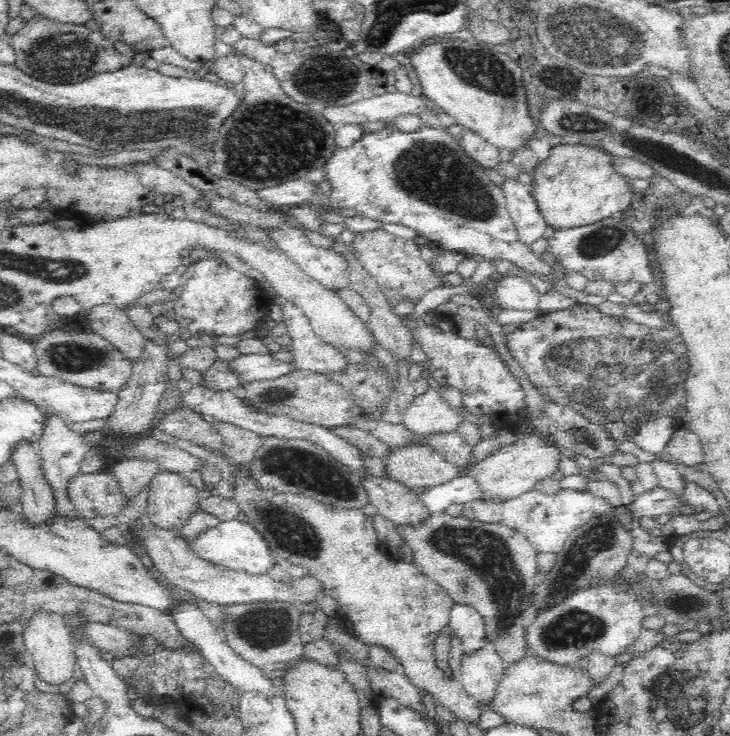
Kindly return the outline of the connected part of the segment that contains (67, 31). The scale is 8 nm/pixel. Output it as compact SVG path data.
M42 15L33 16L21 30L7 37L7 41L16 57L15 66L28 76L50 84L74 84L96 74L117 72L133 65L133 56L120 54L115 43L100 29L91 30Z

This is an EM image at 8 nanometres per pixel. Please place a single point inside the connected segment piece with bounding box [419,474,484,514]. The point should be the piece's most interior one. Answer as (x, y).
(463, 489)

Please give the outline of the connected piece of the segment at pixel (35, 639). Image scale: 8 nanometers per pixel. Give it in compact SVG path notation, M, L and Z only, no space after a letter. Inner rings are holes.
M36 609L25 622L24 630L21 632L25 650L37 662L34 666L37 678L54 686L64 684L68 679L78 676L73 644L65 626L61 614Z

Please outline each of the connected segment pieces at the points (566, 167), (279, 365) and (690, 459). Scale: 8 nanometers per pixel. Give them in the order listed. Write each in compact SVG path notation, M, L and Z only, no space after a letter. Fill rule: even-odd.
M553 143L549 157L536 166L530 187L548 226L555 230L586 226L629 208L635 197L635 188L629 177L614 169L612 162L615 157L600 145Z
M245 354L228 361L240 374L240 380L248 382L278 378L296 370L294 360L276 359L273 354Z
M682 426L674 432L674 436L666 445L665 451L670 454L673 461L686 465L700 464L704 458L702 445L697 434Z

